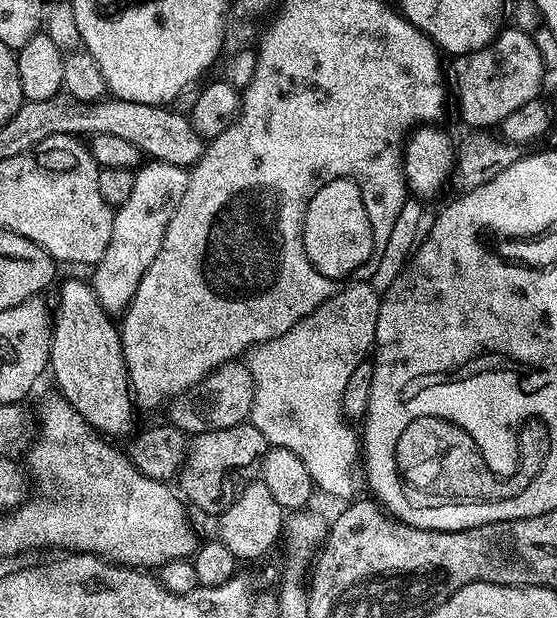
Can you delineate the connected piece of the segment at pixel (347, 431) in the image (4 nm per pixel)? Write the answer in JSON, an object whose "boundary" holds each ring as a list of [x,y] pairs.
{"boundary":[[[370,282],[344,283],[324,304],[317,306],[317,310],[297,322],[297,326],[251,349],[245,360],[247,369],[253,374],[253,406],[249,423],[265,434],[270,447],[293,450],[293,454],[305,462],[316,489],[327,496],[336,496],[342,502],[350,501],[356,495],[359,480],[355,477],[355,463],[361,460],[360,433],[351,429],[352,421],[343,411],[345,386],[349,386],[354,368],[368,359],[374,349],[380,299],[380,293]]]}

